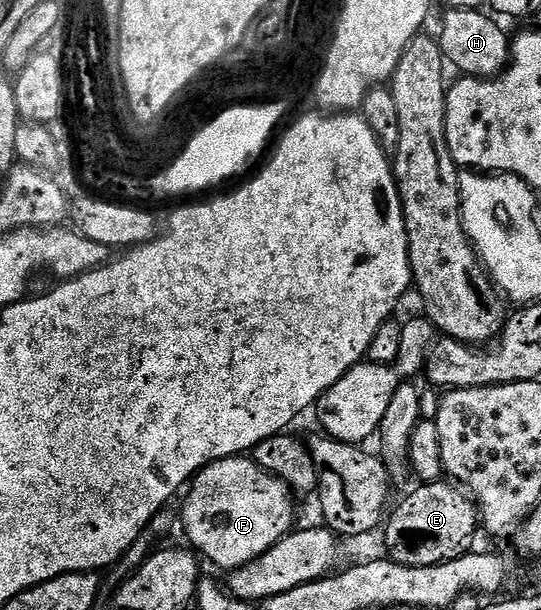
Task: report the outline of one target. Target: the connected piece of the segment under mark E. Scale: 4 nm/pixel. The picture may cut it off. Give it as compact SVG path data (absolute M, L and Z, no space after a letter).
M446 479L422 483L417 487L419 489L412 490L398 506L393 506L385 522L389 560L408 567L432 567L445 561L460 559L464 554L471 552L475 548L474 536L480 533L480 514L474 498L465 489Z

